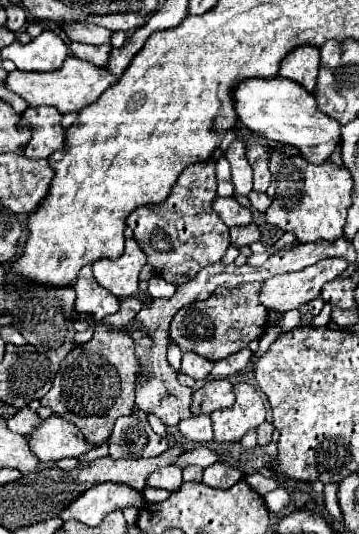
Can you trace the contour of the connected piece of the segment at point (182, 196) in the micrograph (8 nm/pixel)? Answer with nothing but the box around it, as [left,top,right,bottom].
[127,159,229,285]

